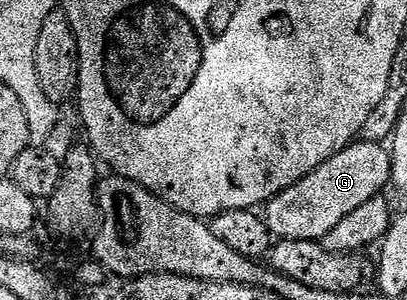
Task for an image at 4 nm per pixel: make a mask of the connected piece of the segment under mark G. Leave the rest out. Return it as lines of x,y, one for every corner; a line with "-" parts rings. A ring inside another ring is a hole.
357,140
347,149
334,154
313,173
306,174
297,185
291,185
284,193
267,202
266,220
268,232
273,238
321,242
346,215
381,196
379,193
384,185
386,189
391,179
391,155
378,142
364,140

